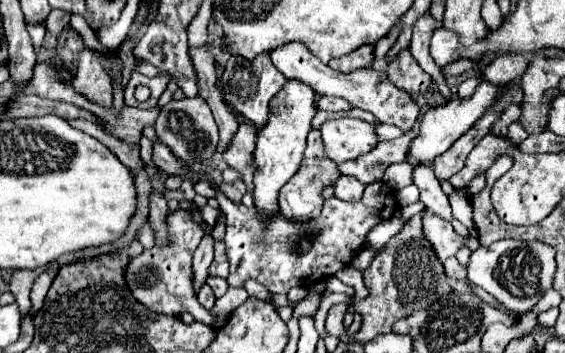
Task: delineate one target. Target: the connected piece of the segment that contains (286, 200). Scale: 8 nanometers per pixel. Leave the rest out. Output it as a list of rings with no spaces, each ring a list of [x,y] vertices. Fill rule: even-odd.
[[[312,129],[307,137],[306,152],[304,152],[304,162],[300,166],[300,170],[290,178],[288,184],[282,186],[279,192],[279,206],[285,217],[297,217],[295,221],[309,221],[317,218],[323,208],[324,198],[322,198],[322,190],[328,184],[334,184],[340,178],[340,170],[338,164],[334,164],[328,156],[325,155],[325,146],[322,142],[320,130]]]

